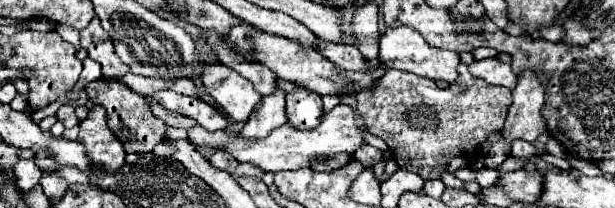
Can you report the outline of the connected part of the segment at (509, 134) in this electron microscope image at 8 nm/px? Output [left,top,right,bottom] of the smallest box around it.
[484,72,546,168]

